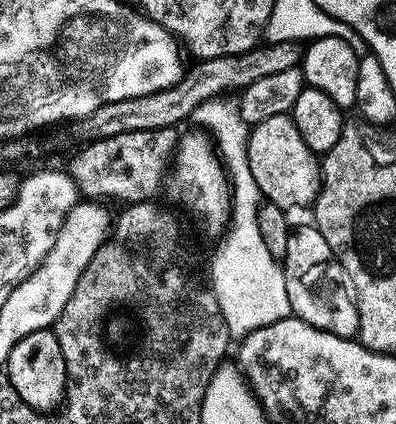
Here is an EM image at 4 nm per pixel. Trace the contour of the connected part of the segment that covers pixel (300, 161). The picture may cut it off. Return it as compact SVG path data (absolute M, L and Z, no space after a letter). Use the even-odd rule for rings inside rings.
M290 114L269 116L254 123L247 135L249 172L257 180L260 195L277 204L282 210L294 211L294 206L310 207L319 195L321 185L321 158L312 152Z

